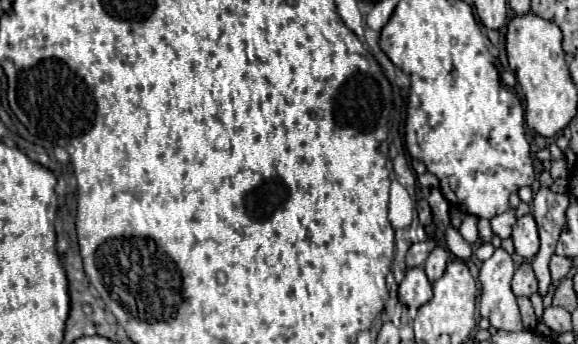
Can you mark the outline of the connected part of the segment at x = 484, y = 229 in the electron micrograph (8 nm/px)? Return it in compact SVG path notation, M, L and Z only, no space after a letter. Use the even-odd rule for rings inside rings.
M482 218L479 219L478 220L478 231L479 231L478 240L473 245L473 248L478 248L481 245L491 243L493 233L490 227L489 220L482 219Z

